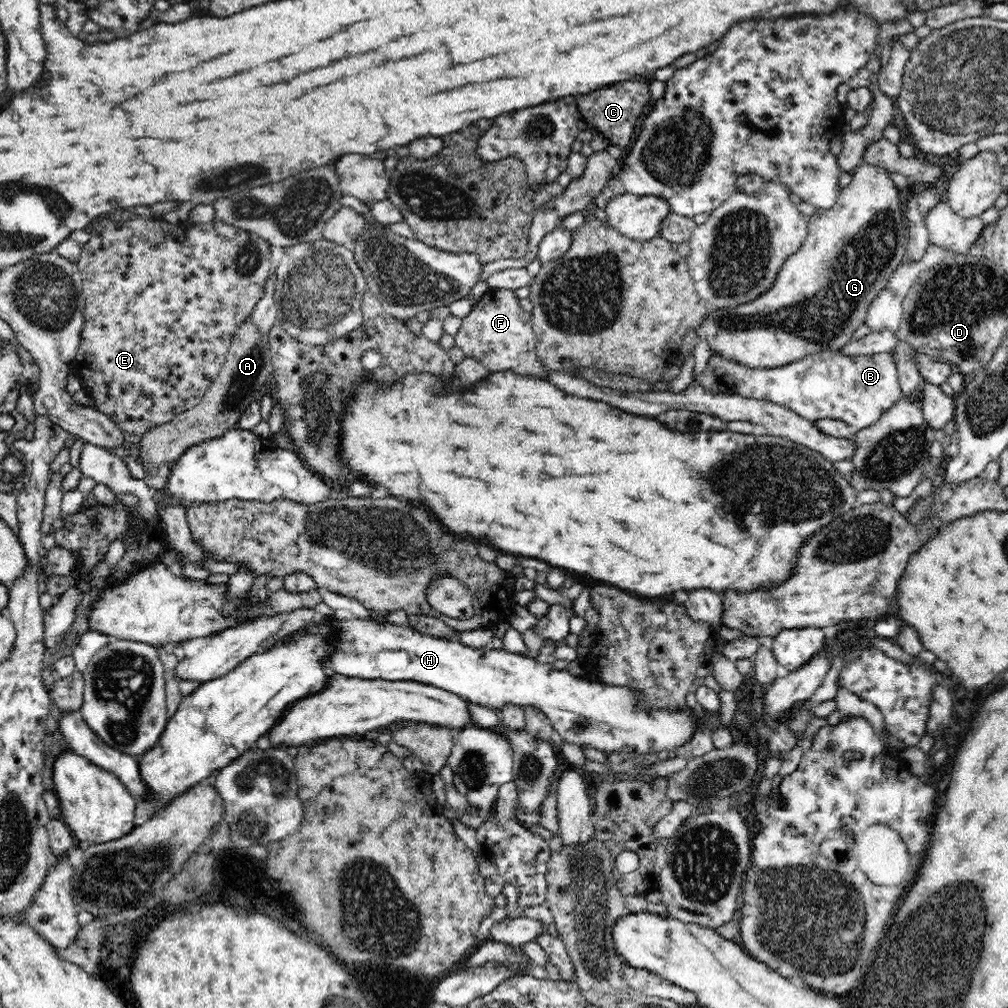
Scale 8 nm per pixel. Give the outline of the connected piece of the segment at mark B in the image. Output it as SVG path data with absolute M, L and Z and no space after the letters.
M714 351L696 380L711 393L767 400L793 410L806 420L841 420L853 431L878 422L901 400L896 359L888 352L848 355L822 351L789 365L767 369L746 366Z

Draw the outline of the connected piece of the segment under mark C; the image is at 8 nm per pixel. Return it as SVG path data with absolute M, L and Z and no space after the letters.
M618 82L618 84L606 86L606 90L594 90L594 94L582 94L576 96L575 102L581 112L581 120L588 122L594 130L602 132L612 144L626 148L632 142L634 128L640 122L640 114L648 108L652 96L646 84L640 82Z

